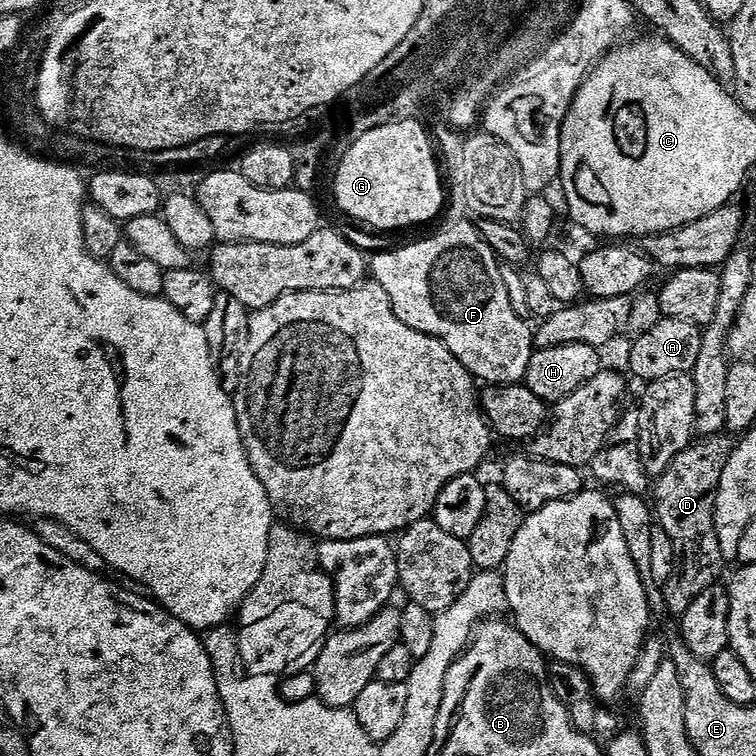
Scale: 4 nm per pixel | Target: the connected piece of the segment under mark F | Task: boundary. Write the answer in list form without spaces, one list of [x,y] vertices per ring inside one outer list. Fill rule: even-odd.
[[[471,219],[468,220],[460,220],[453,228],[444,228],[437,236],[428,236],[425,240],[418,241],[417,244],[408,244],[405,248],[396,248],[393,252],[381,250],[375,253],[370,260],[370,272],[375,283],[380,284],[382,290],[386,290],[386,294],[390,294],[394,314],[398,314],[398,318],[402,318],[402,322],[406,322],[406,326],[442,341],[446,350],[450,350],[450,354],[454,354],[454,358],[458,358],[458,362],[462,362],[462,366],[466,366],[466,370],[477,381],[488,386],[493,384],[522,384],[526,378],[526,370],[530,366],[530,358],[534,351],[534,328],[531,323],[528,325],[529,321],[525,317],[514,314],[514,306],[510,306],[510,297],[506,295],[506,282],[502,282],[501,261],[492,247],[484,240],[479,227],[471,224],[471,222],[473,223]]]

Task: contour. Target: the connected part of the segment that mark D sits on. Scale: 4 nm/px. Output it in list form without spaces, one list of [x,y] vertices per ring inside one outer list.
[[[731,435],[705,436],[689,444],[670,466],[660,476],[655,477],[654,492],[654,520],[666,534],[670,534],[670,542],[674,542],[674,574],[662,586],[664,589],[664,603],[667,611],[673,612],[676,618],[684,616],[690,610],[690,602],[702,594],[702,590],[710,590],[721,579],[720,571],[724,568],[726,557],[722,546],[718,542],[716,529],[716,492],[726,470],[726,462],[730,462],[730,454],[736,449],[737,441]]]

